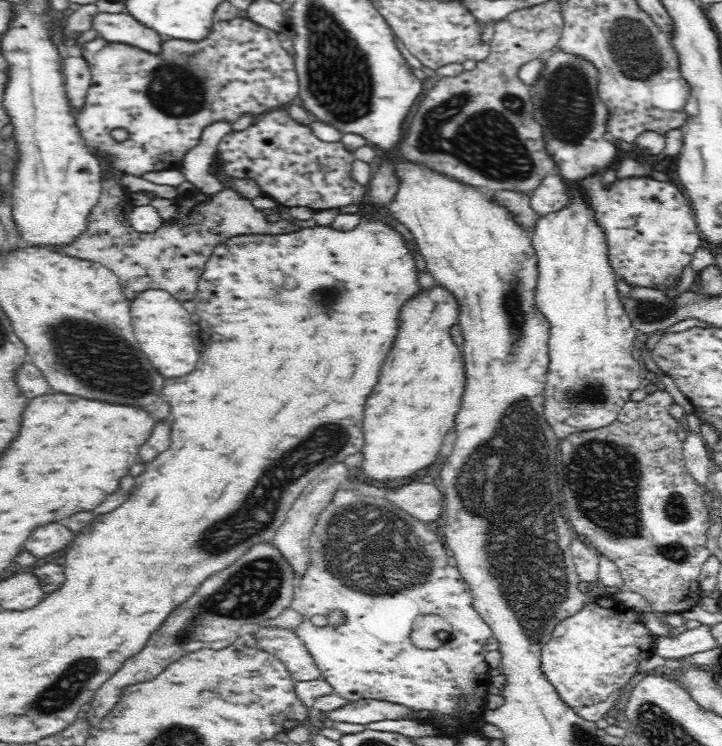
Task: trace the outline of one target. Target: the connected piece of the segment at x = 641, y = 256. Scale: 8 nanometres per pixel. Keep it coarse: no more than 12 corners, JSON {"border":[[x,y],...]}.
{"border":[[580,182],[616,280],[677,284],[702,247],[680,186]]}

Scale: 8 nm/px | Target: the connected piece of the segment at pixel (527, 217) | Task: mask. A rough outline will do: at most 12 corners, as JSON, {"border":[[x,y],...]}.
{"border":[[488,191],[522,229],[533,230],[540,217],[526,191]]}

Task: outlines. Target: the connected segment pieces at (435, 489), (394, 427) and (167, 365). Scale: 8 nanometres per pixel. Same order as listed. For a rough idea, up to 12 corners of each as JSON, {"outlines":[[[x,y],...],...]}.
{"outlines":[[[416,482],[386,498],[420,522],[437,523],[439,485]],[[438,284],[366,400],[362,472],[398,480],[436,460],[462,402],[458,303]],[[168,292],[130,302],[140,350],[166,379],[194,370],[190,313]]]}

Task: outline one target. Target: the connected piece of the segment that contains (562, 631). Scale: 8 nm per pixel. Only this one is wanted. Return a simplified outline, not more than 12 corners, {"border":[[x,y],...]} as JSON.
{"border":[[594,597],[553,628],[544,677],[596,705],[655,652],[642,612]]}

